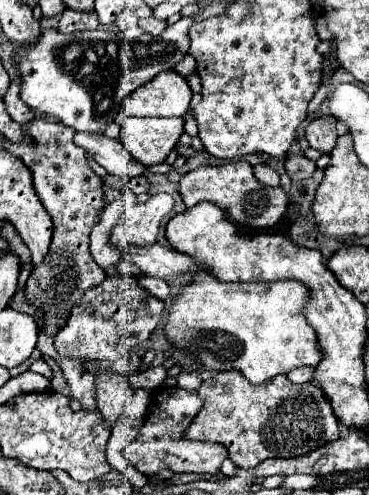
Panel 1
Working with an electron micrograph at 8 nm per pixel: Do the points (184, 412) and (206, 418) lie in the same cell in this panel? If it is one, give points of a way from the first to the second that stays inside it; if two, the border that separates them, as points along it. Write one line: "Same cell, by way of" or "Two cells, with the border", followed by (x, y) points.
Two cells, with the border (196, 391), (196, 394), (203, 400), (203, 406), (198, 414), (194, 416), (192, 422), (190, 422), (188, 429), (182, 434), (182, 438), (218, 444)

